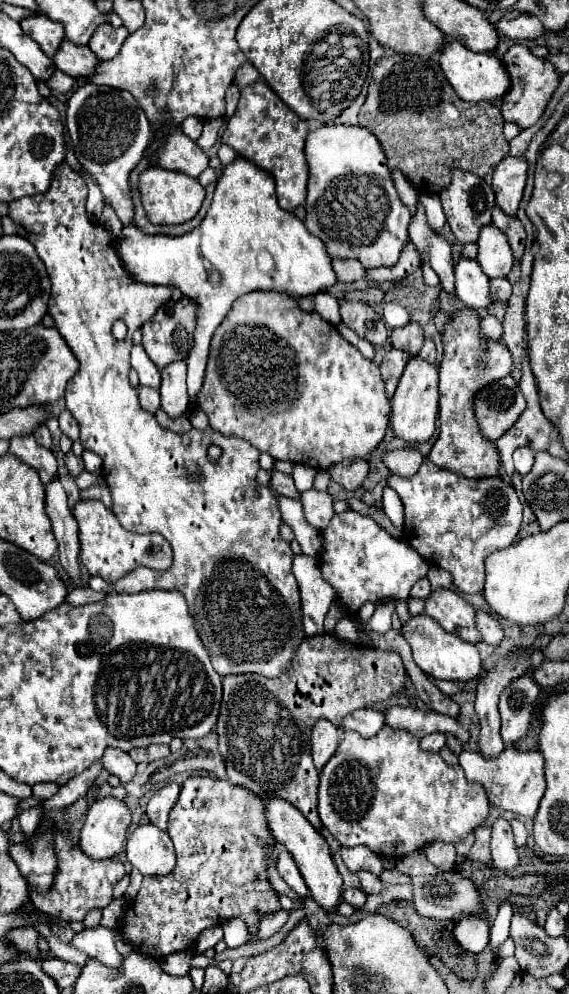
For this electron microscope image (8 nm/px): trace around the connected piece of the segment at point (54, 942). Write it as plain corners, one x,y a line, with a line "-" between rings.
37,925
35,929
37,929
39,935
49,943
49,949
51,949
51,953
53,953
55,957
65,959
65,961
71,961
71,963
77,963
77,965
81,965
81,967
91,959
87,953
75,951
75,947
71,947
69,943
63,943
57,935
53,935
51,927
47,927
47,925

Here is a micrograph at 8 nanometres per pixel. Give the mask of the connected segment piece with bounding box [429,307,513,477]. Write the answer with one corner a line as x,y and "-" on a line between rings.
465,307
449,315
449,321
443,327
443,361
439,365
439,439
435,441
429,459
439,467
465,477
501,477
497,447
493,441
483,439
479,425
475,423
473,401
483,387
511,373
513,357
501,339
491,341
483,337
479,321
481,317
473,309

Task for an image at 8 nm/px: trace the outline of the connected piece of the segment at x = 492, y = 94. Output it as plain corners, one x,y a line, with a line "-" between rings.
451,41
443,51
441,51
441,71
445,73
447,81
451,87
459,93
463,101
493,101
501,99
509,91
509,75
507,69
503,67
501,59
495,55
487,53
473,53
471,49
463,47
459,41

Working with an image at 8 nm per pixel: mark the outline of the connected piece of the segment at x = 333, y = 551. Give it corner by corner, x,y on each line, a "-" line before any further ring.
355,511
335,515
323,531
323,541
325,549
319,555
323,579
331,583
337,599
347,605
351,613
357,613
367,601
407,599
411,587
423,579
431,567
407,541
393,539
369,515

